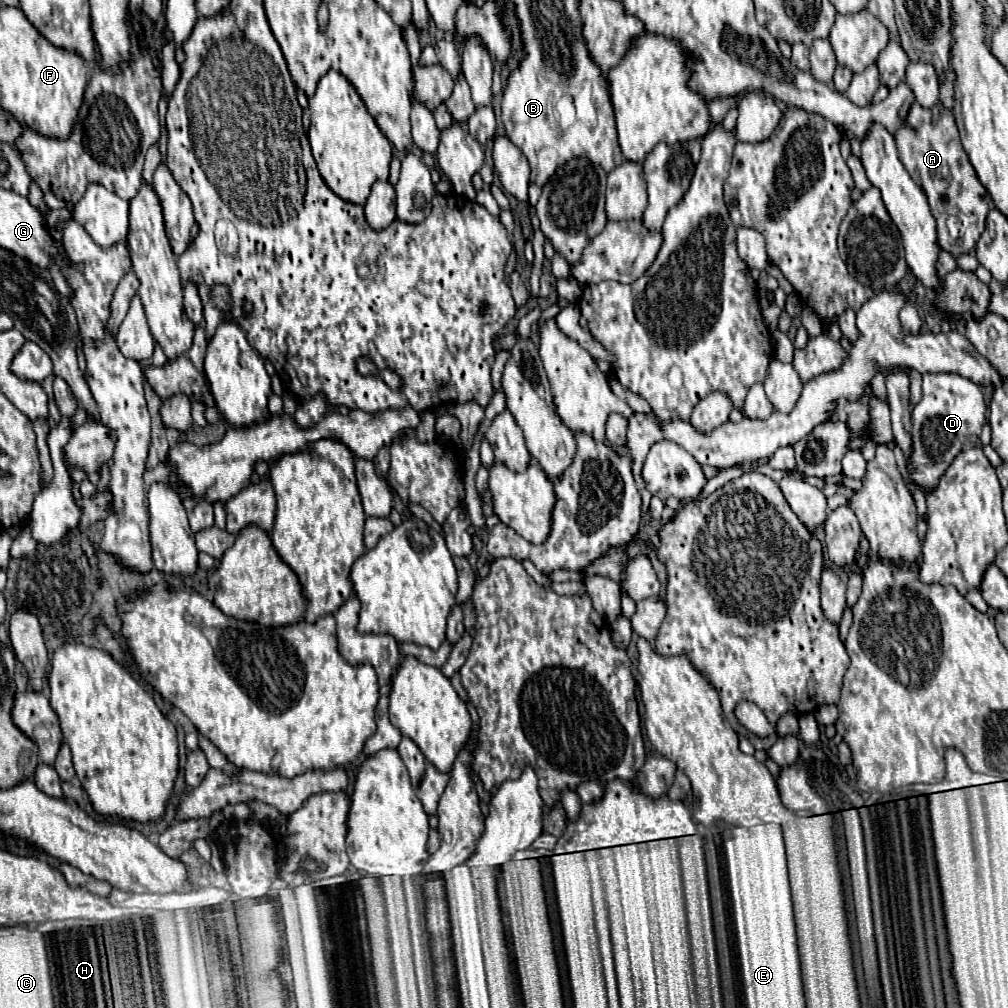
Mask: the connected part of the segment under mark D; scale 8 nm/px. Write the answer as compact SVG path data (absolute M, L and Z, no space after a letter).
M956 373L924 375L922 401L912 409L912 439L914 453L908 461L912 479L930 491L936 487L940 475L954 461L954 457L968 447L980 445L980 431L986 423L986 403L980 387Z

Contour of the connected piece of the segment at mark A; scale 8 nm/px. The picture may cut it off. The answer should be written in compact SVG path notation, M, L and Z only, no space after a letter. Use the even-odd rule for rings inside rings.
M914 103L906 123L894 135L898 145L898 155L910 173L910 177L922 187L928 197L930 209L938 221L938 243L942 249L952 255L962 255L970 251L970 245L964 245L964 239L952 239L946 227L946 219L954 213L976 215L976 233L984 231L984 219L990 211L992 197L986 187L978 181L978 175L960 143L958 129L952 113L944 105L934 105L932 109L924 109L920 103ZM980 223L980 225L978 225Z

